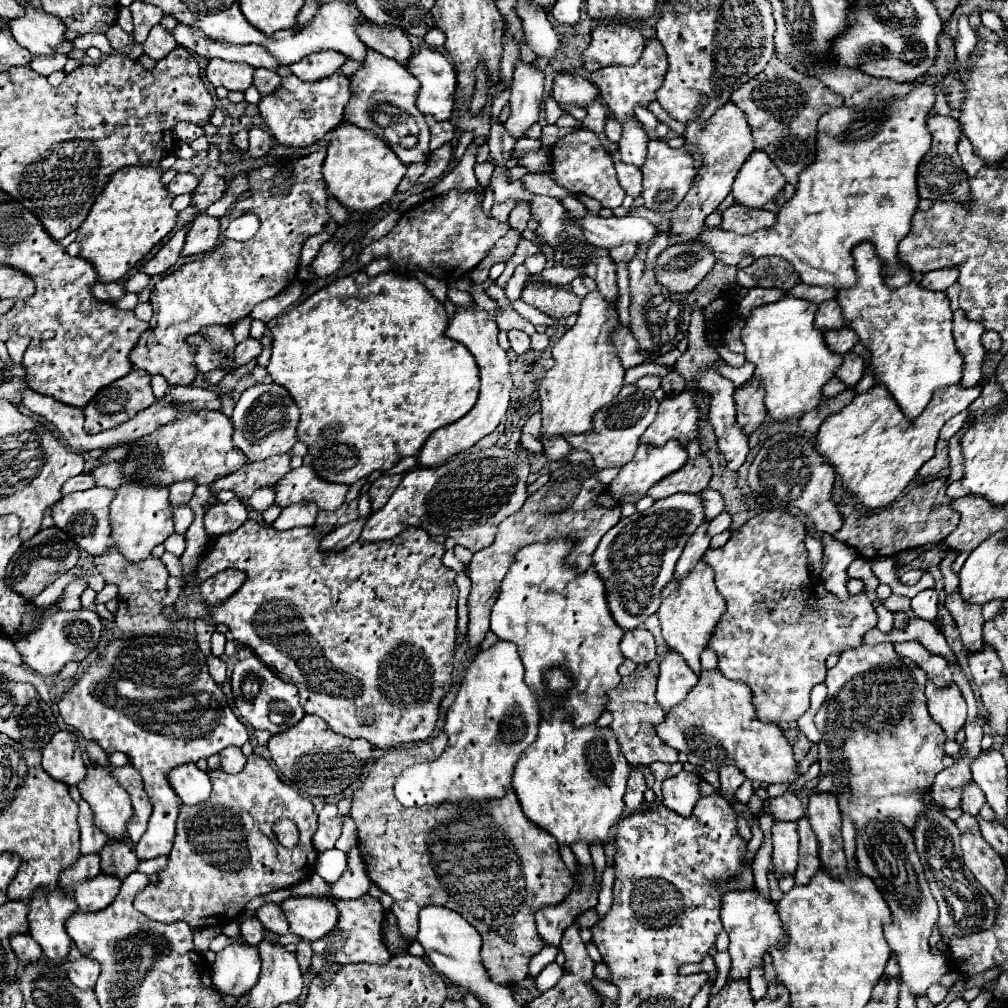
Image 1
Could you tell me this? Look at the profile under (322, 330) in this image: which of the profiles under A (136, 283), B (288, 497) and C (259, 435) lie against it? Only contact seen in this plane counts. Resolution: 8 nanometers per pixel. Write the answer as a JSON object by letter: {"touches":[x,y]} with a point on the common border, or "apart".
{"A":"apart","B":{"touches":[325,480]},"C":{"touches":[295,403]}}

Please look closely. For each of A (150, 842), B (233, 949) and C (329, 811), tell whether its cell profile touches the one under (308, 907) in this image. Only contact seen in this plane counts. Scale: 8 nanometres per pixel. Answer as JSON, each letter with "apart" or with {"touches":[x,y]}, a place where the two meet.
{"A":"apart","B":"apart","C":"apart"}

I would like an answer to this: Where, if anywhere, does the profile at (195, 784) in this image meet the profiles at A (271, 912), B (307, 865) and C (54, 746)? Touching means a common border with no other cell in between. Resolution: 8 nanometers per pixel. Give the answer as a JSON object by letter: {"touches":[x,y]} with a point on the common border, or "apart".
{"A":"apart","B":{"touches":[207,798]},"C":"apart"}

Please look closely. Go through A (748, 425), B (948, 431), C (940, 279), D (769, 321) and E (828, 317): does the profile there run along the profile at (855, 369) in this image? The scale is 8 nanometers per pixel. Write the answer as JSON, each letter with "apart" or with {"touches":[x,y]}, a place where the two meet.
{"A":"apart","B":"apart","C":"apart","D":{"touches":[839,366]},"E":"apart"}

